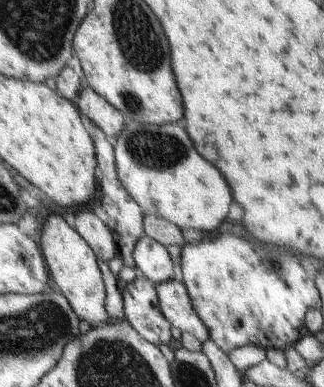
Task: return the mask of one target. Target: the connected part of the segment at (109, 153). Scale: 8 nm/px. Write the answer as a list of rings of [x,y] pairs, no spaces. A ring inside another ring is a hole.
[[[92,122],[91,125],[98,159],[96,172],[101,185],[101,205],[109,217],[108,227],[116,238],[118,251],[122,254],[123,265],[134,268],[138,272],[136,269],[137,265],[135,265],[135,259],[133,259],[133,251],[135,251],[137,241],[139,241],[141,237],[147,236],[147,233],[145,233],[144,210],[139,206],[139,203],[131,197],[129,191],[125,189],[125,185],[121,183],[120,175],[118,173],[114,141],[107,138],[105,131],[103,131],[101,127],[97,127],[97,125]]]

